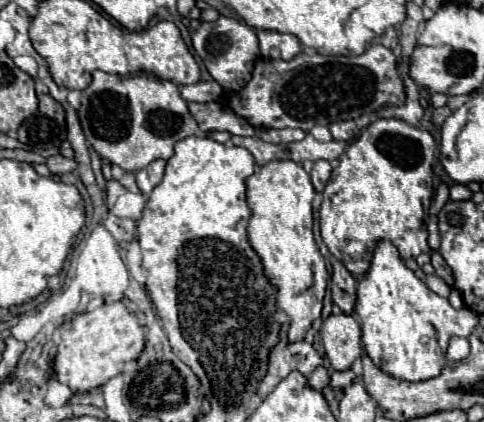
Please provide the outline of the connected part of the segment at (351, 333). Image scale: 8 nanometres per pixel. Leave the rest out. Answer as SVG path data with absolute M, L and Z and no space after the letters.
M332 313L322 323L322 345L330 365L336 371L350 369L354 359L362 353L360 345L360 325L354 315Z

